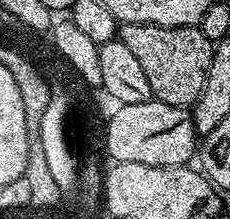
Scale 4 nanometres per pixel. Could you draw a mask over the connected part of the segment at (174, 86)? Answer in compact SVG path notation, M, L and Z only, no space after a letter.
M121 23L118 38L142 65L155 99L179 108L188 108L195 104L198 94L202 94L202 86L206 86L206 74L210 74L210 62L214 58L214 41L206 38L206 34L202 34L198 26Z

